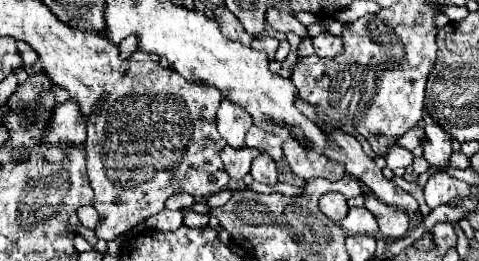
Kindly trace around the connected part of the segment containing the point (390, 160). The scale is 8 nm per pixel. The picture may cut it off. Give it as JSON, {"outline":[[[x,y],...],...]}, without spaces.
{"outline":[[[393,144],[391,148],[393,148],[393,150],[389,150],[389,156],[385,156],[385,160],[387,160],[387,166],[389,166],[393,172],[399,170],[399,168],[407,168],[407,166],[411,166],[411,162],[413,162],[413,154],[411,154],[409,150],[399,148],[397,144]]]}

